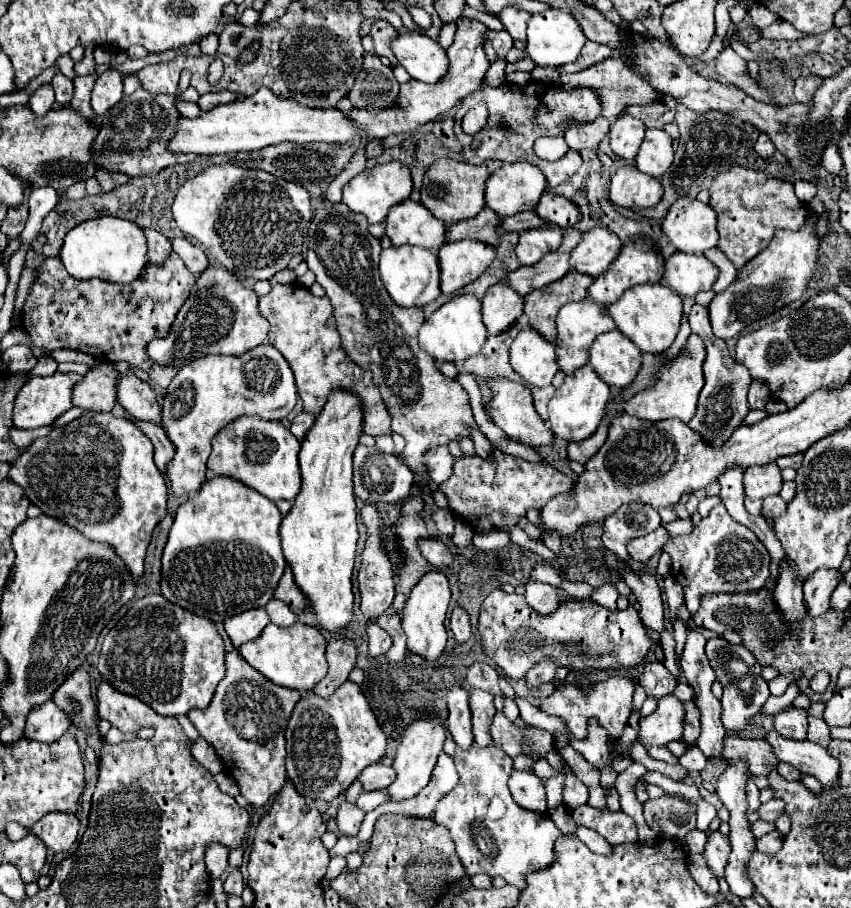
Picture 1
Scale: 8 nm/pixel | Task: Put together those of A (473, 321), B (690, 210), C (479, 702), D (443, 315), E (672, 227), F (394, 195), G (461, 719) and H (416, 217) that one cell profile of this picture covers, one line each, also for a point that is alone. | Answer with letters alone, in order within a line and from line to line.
A D
B E
C
F
G
H

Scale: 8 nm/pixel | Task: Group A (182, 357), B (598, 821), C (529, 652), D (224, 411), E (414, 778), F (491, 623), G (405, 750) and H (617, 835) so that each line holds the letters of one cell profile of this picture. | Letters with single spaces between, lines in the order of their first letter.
A
B H
C F
D
E G

